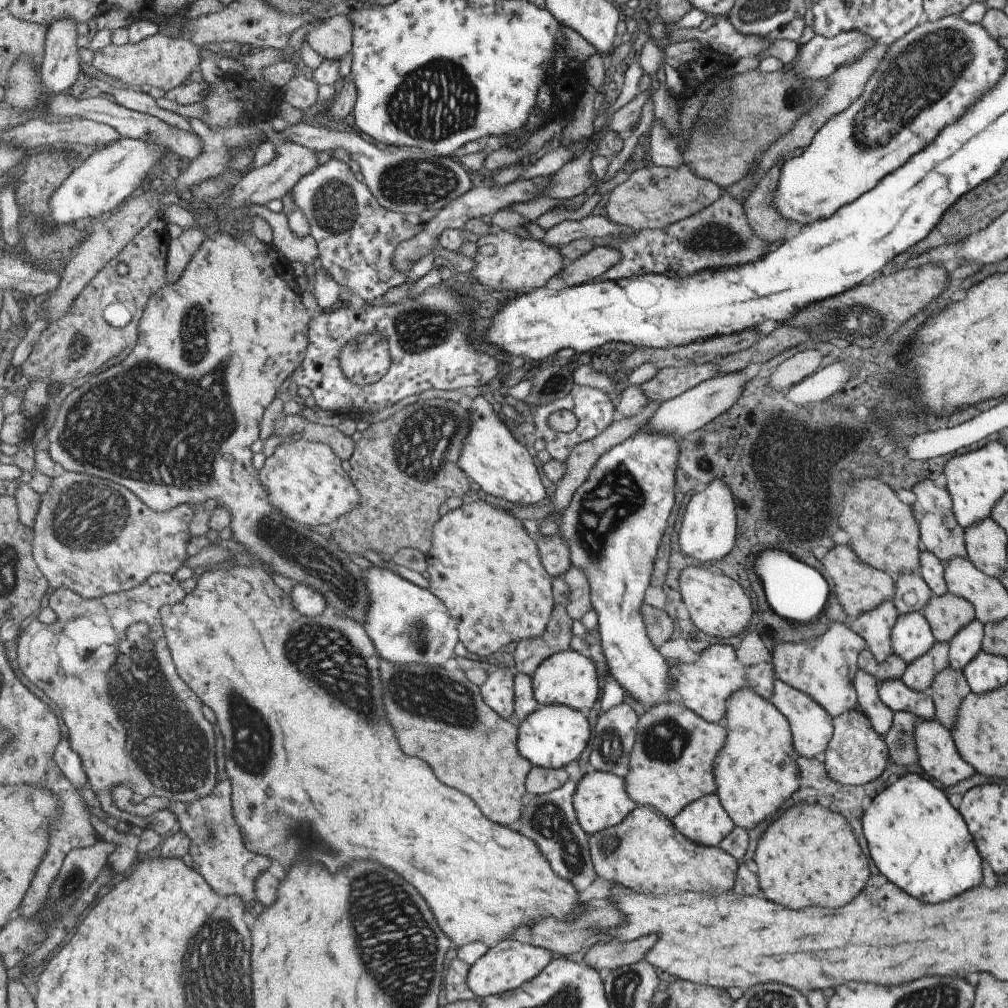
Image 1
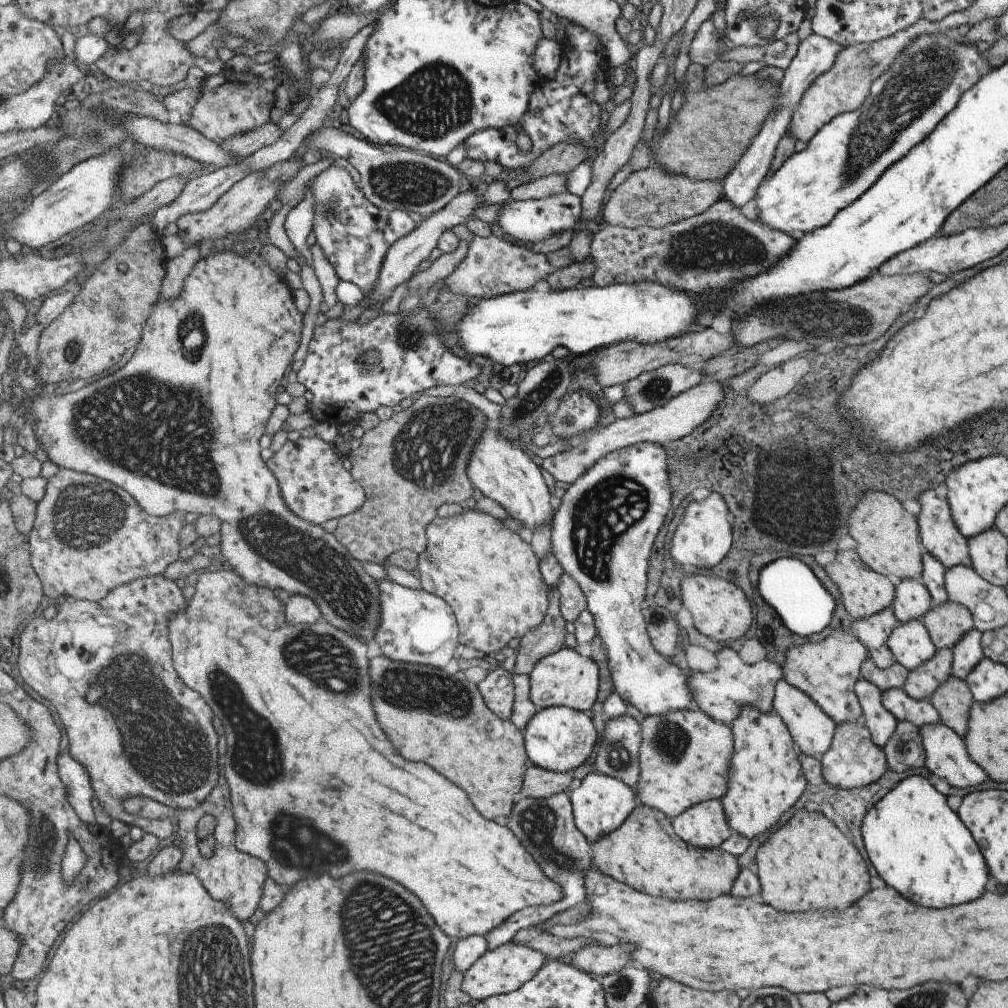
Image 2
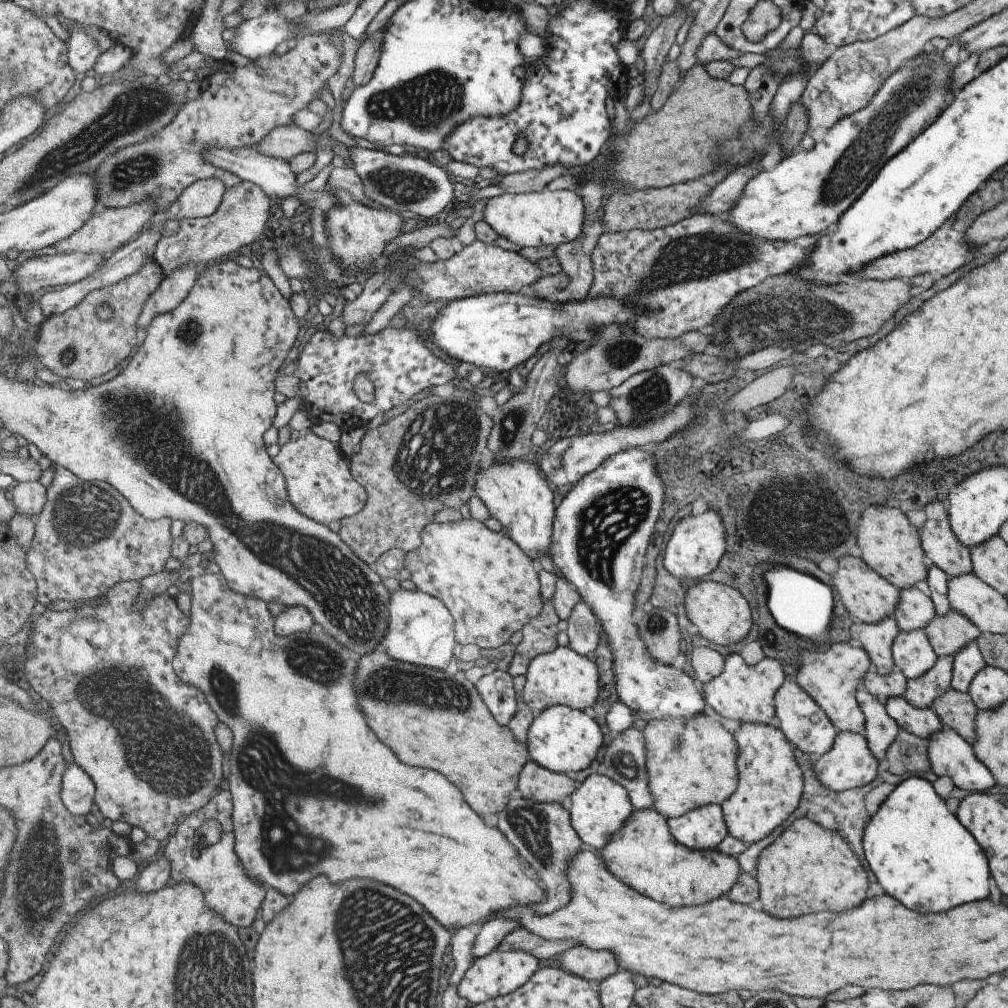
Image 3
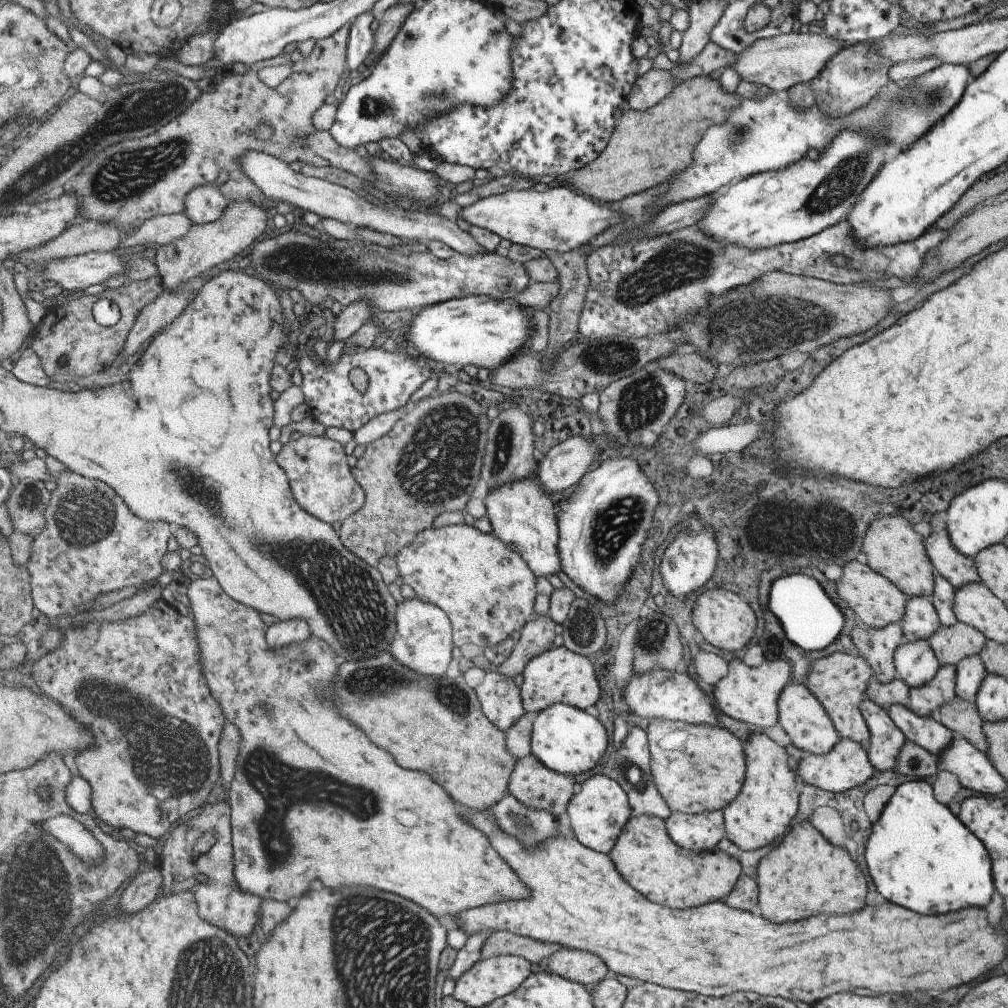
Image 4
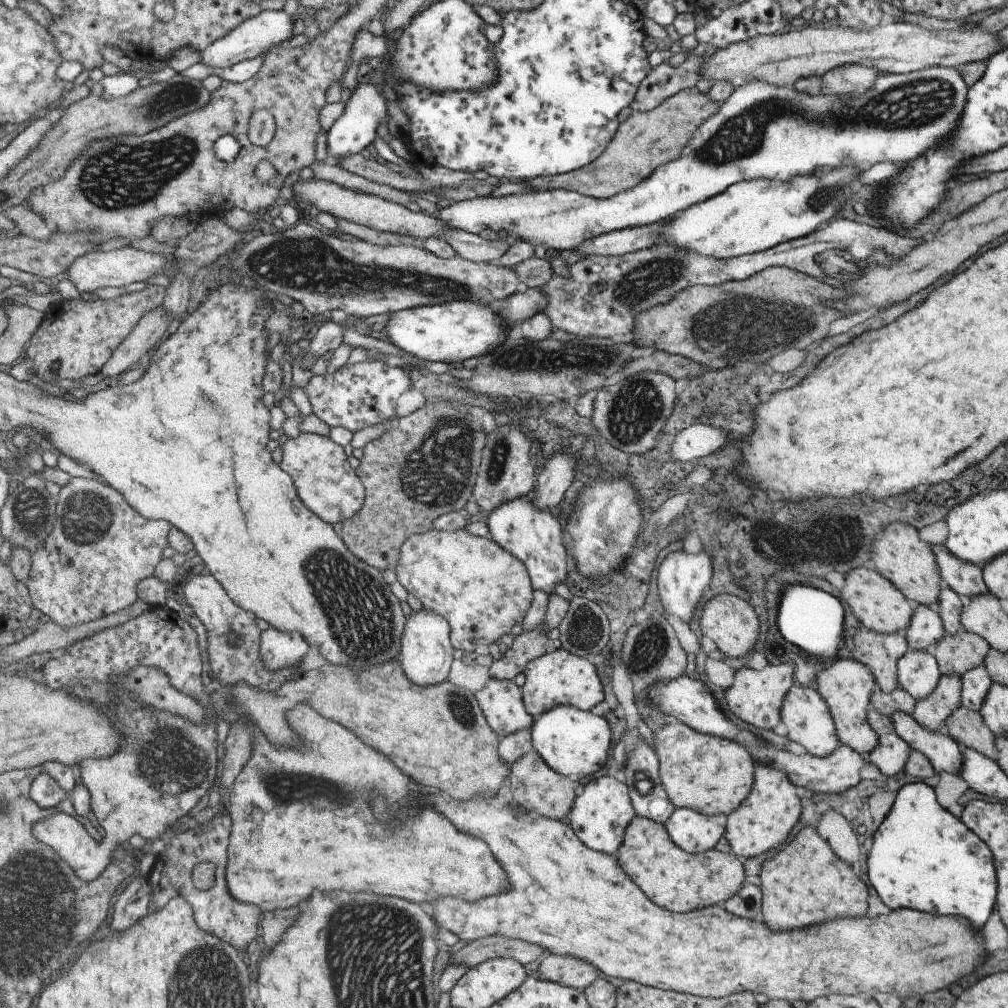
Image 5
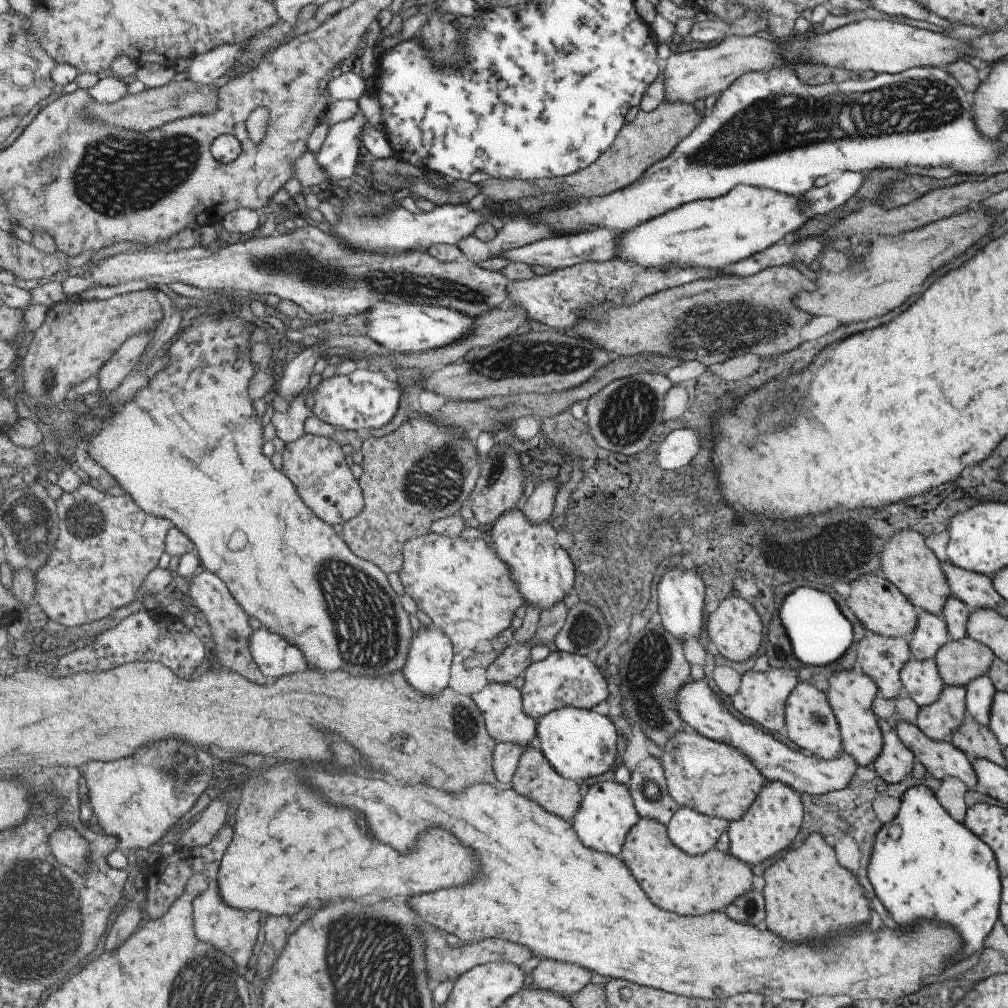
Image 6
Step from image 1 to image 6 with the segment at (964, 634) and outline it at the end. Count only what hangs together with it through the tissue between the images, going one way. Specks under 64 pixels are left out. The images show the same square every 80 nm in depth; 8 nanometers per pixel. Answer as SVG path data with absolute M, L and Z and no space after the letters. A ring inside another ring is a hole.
M987 674L976 676L964 689L965 714L988 728L989 707L995 692L989 677Z

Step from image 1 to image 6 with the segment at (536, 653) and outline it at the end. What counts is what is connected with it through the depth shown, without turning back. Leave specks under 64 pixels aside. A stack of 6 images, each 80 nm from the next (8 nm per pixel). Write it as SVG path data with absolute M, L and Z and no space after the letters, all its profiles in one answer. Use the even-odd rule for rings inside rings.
M512 642L487 669L487 680L498 683L515 682L521 672L526 672L529 665L533 663L531 658L533 646L526 643Z

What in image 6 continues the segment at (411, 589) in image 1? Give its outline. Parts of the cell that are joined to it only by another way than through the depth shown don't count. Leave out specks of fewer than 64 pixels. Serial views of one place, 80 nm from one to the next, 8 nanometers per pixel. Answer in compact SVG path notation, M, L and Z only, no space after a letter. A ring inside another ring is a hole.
M435 624L433 626L428 625L425 628L420 627L412 636L408 659L403 670L409 684L412 684L418 691L427 696L440 693L443 688L449 686L454 653L452 640L441 627Z

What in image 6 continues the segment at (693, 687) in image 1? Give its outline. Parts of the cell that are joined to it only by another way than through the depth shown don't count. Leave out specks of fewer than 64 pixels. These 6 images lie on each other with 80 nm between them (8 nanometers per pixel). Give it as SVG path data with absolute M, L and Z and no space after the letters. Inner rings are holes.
M771 667L765 672L755 672L753 669L745 671L740 676L740 681L735 694L730 696L731 706L763 730L777 732L784 725L784 704L791 689L797 684L797 672L789 668Z

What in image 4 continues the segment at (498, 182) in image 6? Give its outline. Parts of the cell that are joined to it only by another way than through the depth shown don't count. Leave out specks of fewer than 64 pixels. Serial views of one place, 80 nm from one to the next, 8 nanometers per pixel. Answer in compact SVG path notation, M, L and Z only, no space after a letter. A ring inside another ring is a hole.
M697 76L691 80L685 80L677 84L665 98L657 102L655 106L645 111L633 111L626 108L626 112L616 122L616 128L612 132L608 147L600 154L596 161L589 162L581 169L567 174L561 183L566 186L573 186L590 199L596 199L605 203L615 202L627 196L654 188L657 184L665 182L667 178L677 177L677 172L683 172L691 164L693 148L697 146L701 134L713 126L725 122L729 112L739 104L739 96L735 93L729 94L719 86L718 80L709 76Z

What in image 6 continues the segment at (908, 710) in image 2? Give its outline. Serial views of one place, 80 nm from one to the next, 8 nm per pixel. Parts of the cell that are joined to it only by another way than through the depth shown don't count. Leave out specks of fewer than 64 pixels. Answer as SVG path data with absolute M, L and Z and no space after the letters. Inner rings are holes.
M907 721L897 722L897 724L894 725L894 729L900 741L911 751L911 754L913 754L914 760L920 762L926 772L933 778L942 779L944 776L952 776L960 780L967 789L973 790L976 779L970 761L968 757L958 748L955 748L949 740L936 741L927 738L915 724Z

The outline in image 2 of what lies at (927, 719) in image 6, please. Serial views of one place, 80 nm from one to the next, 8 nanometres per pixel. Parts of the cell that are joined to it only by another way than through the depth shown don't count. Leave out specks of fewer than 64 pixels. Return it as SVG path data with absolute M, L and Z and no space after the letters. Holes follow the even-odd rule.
M947 648L936 650L935 654L908 672L902 690L911 700L925 700L952 675L952 653Z

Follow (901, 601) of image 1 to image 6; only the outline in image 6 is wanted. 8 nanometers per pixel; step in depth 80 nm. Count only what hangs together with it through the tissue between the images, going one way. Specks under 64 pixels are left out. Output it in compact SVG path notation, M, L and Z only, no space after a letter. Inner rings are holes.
M922 611L915 624L906 638L911 656L917 660L933 659L935 651L950 640L944 620L939 615Z

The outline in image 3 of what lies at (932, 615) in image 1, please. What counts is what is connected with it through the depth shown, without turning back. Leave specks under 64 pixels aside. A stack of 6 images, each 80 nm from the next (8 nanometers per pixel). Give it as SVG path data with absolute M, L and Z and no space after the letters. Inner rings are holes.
M953 611L945 616L933 616L924 632L936 658L952 657L957 650L976 642L980 634L967 618Z

